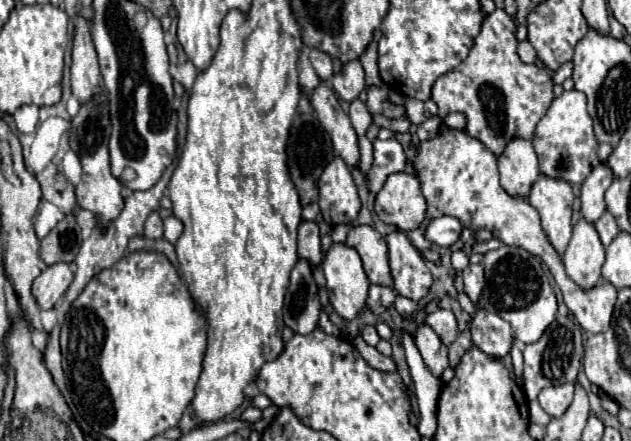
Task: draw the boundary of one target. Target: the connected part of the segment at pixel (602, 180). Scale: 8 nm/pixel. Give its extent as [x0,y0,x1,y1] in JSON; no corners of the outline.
[580,164,614,222]

